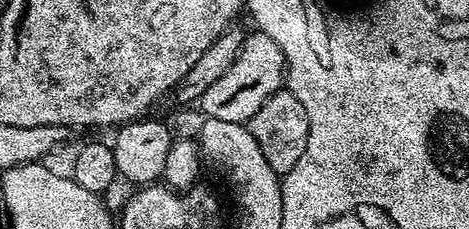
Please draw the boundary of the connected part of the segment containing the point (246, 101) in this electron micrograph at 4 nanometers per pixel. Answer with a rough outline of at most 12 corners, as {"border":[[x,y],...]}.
{"border":[[252,30],[207,87],[207,118],[244,124],[281,91],[278,42]]}

